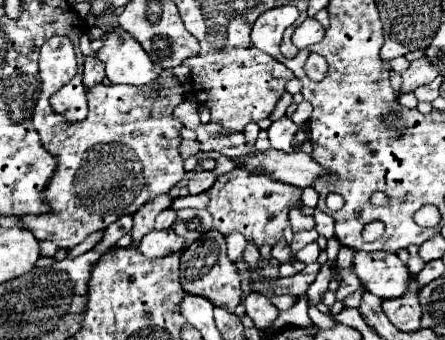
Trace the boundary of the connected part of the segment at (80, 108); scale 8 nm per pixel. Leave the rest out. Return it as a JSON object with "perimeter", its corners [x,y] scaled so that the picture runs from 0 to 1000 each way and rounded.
{"perimeter":[[[178,147],[175,162],[175,212],[162,226],[135,268],[126,268],[112,285],[112,309],[121,321],[121,332],[139,338],[148,362],[175,362],[189,356],[193,332],[198,332],[198,297],[193,297],[193,268],[187,250],[187,162]]]}

